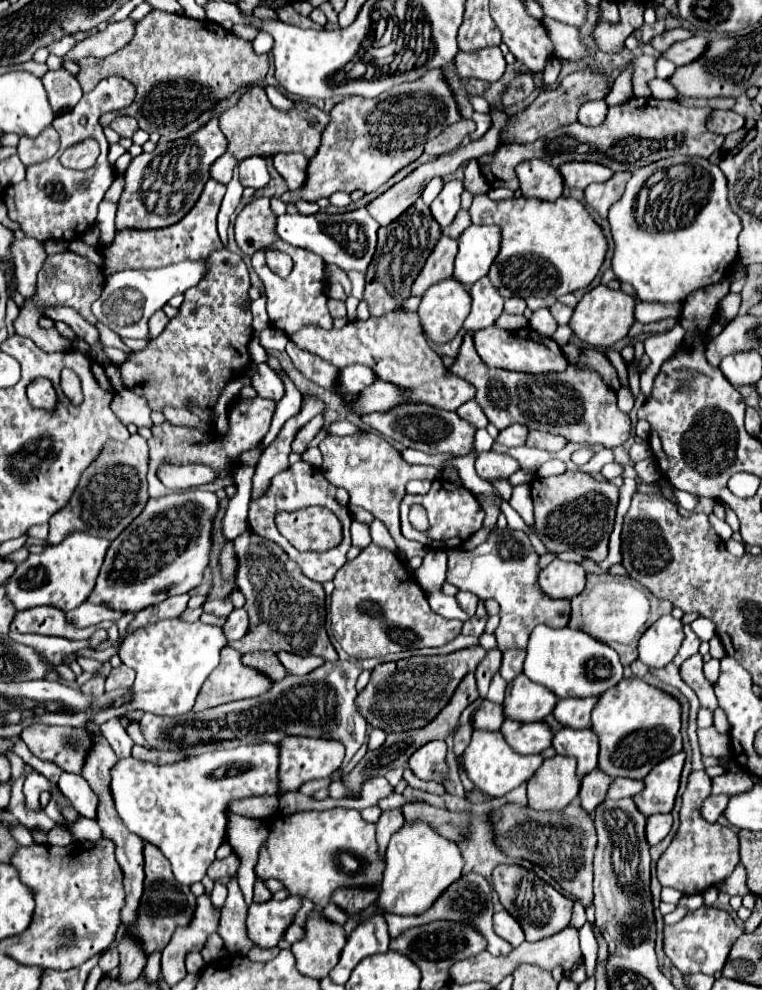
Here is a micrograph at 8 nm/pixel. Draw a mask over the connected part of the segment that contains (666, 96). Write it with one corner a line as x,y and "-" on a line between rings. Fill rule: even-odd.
661,79
651,81
649,87
651,87
652,97
659,100
673,100
678,94
677,89
675,89
671,83
661,81
-
653,85
655,85
655,89
653,89

